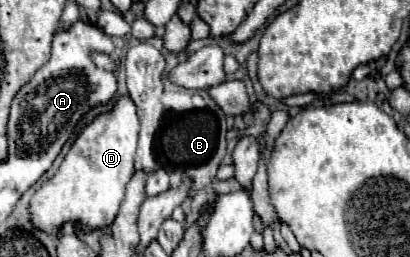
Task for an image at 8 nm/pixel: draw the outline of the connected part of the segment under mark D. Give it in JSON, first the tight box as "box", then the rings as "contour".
{"box":[28,96,138,234],"contour":[[[124,96],[116,106],[88,124],[66,154],[58,172],[36,190],[28,204],[30,222],[34,228],[56,234],[62,226],[78,226],[82,234],[108,228],[120,212],[126,184],[134,174],[138,142],[138,116],[134,102]]]}

